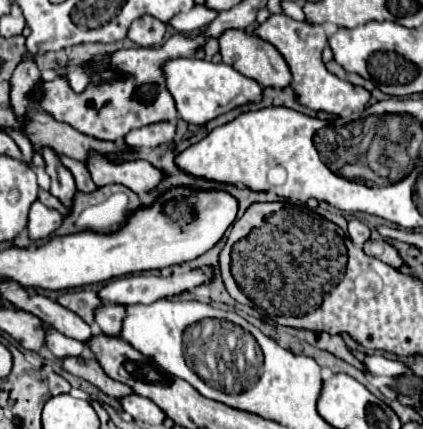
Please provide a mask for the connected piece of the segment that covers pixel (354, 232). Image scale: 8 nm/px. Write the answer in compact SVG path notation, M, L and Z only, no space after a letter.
M351 219L349 221L349 239L357 245L357 247L363 247L365 241L369 241L369 227L365 223L361 223L359 219Z

